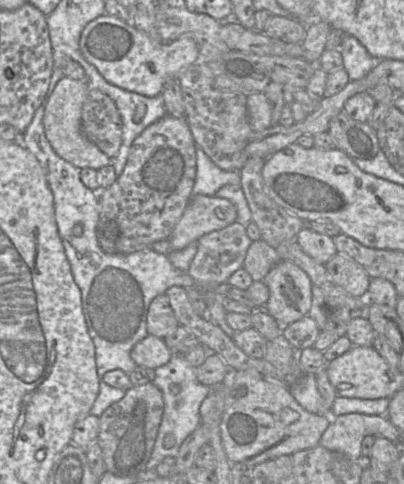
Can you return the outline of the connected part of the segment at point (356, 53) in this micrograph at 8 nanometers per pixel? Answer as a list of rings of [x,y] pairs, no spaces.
[[[345,35],[340,46],[343,68],[350,80],[366,76],[381,59],[374,58],[366,48],[353,36]]]

